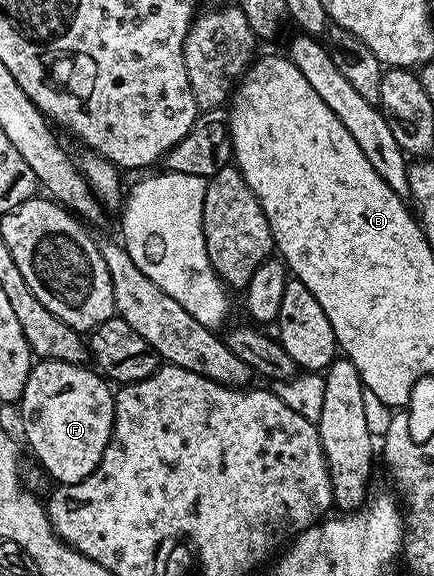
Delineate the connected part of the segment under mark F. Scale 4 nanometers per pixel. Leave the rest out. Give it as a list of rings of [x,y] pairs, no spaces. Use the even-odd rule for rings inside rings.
[[[43,359],[31,366],[20,400],[22,427],[35,457],[55,484],[78,483],[100,465],[114,428],[115,392],[109,386],[97,370],[80,363]]]

